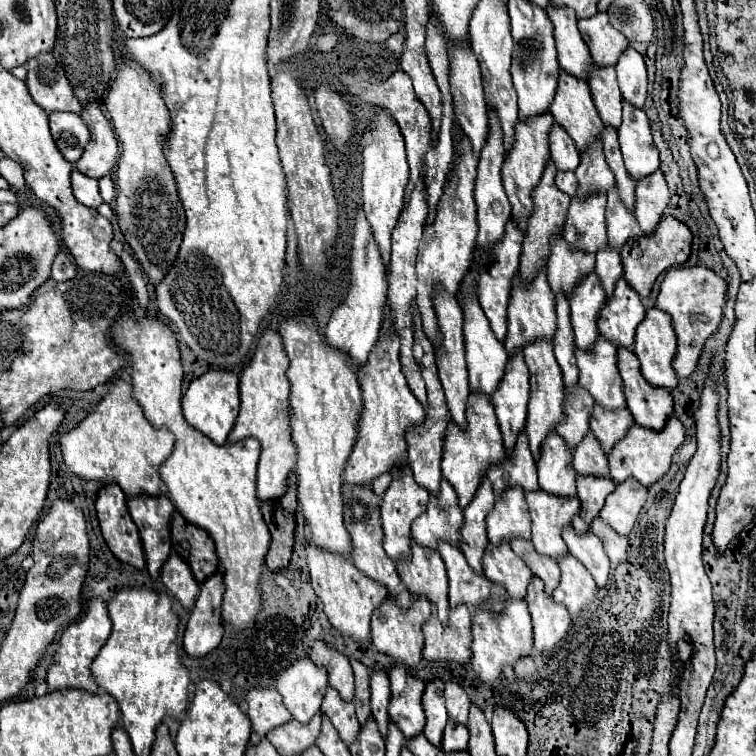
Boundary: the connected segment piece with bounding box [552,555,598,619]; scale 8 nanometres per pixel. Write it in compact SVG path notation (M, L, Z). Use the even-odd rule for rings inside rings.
M568 555L566 559L560 559L558 565L562 571L562 577L552 599L564 605L572 619L578 619L586 611L586 607L594 601L598 587L592 575L586 571L586 567L578 563L572 555Z

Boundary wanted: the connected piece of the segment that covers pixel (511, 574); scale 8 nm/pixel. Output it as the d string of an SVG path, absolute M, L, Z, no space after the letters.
M508 543L486 547L484 575L492 583L500 583L512 599L524 599L532 581L532 571L526 567L526 563L522 563L522 559L514 555Z

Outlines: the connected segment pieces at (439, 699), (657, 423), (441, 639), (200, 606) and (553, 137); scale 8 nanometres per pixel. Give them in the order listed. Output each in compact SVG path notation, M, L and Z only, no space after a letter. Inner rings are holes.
M432 681L426 685L424 691L424 711L426 711L426 727L424 735L434 747L442 747L442 735L448 721L446 707L444 707L444 683Z
M618 349L618 369L624 381L628 409L634 421L650 431L662 431L662 427L674 413L670 391L646 383L640 373L640 363L630 349Z
M458 607L458 611L450 609L450 621L446 627L442 627L442 623L438 623L438 619L430 619L426 623L424 629L424 637L426 637L426 645L424 645L424 659L426 661L450 661L450 663L458 663L458 665L468 665L472 659L472 613L468 611L468 607Z
M218 573L214 579L206 579L184 631L184 649L190 657L204 657L218 647L222 639L222 595L222 575Z
M554 123L550 129L550 155L560 171L574 171L580 163L580 153L560 123Z

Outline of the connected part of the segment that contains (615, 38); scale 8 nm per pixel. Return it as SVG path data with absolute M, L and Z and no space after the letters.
M606 13L578 21L578 29L598 67L614 67L620 55L630 47L630 41L610 25Z

